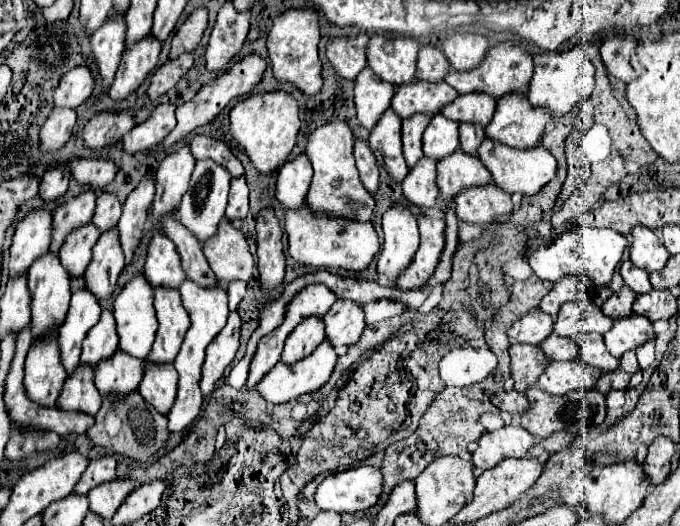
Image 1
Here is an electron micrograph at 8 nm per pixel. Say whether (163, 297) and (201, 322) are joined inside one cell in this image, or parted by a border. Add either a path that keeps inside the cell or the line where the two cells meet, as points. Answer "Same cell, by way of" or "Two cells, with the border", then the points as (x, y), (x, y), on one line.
Two cells, with the border (173, 363), (180, 351), (186, 332), (191, 326), (189, 314), (182, 304), (179, 287)

